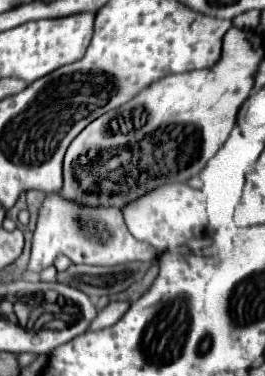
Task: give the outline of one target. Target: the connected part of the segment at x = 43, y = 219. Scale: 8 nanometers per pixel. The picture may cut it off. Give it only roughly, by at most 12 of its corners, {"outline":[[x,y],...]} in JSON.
{"outline":[[47,194],[29,274],[65,254],[75,264],[151,262],[115,206]]}

